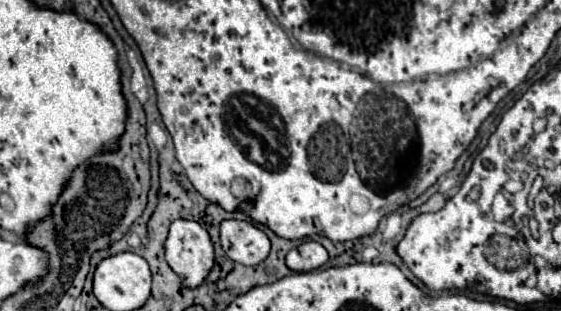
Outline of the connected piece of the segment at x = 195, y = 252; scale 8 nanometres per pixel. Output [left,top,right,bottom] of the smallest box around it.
[166,219,214,289]

